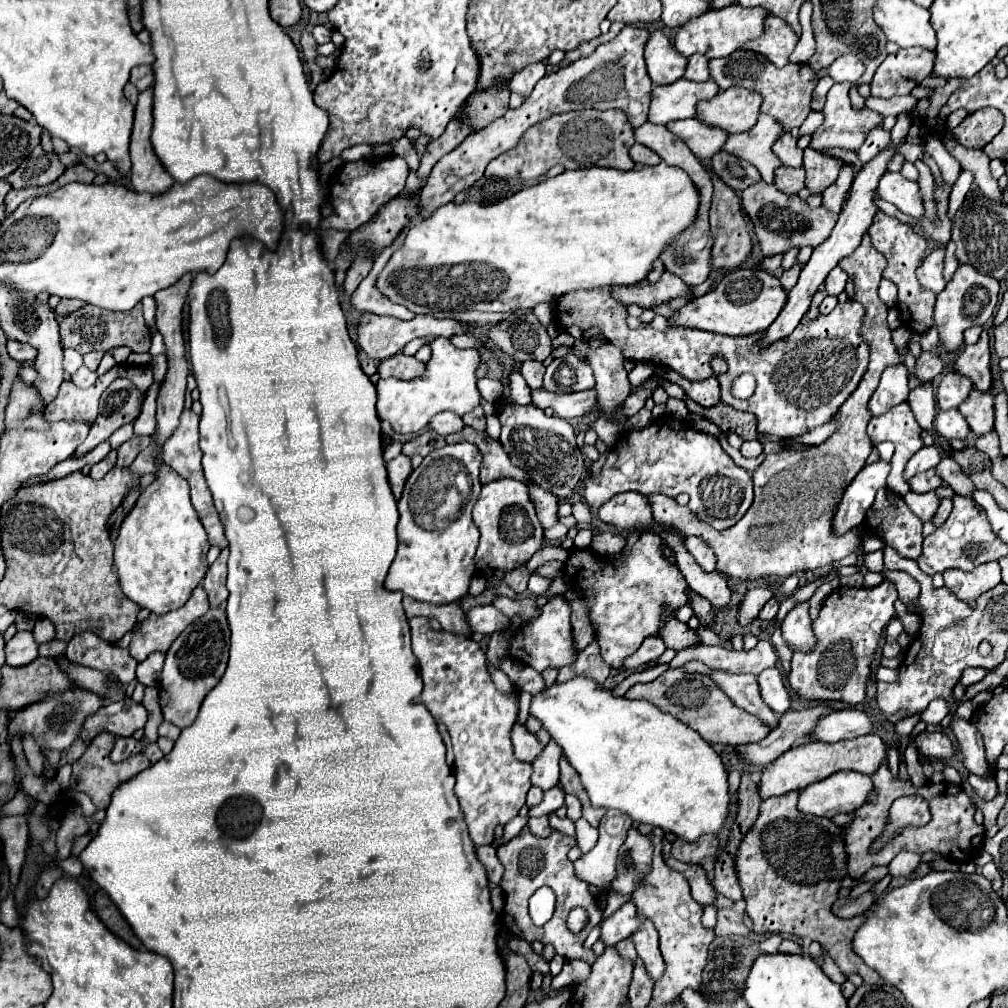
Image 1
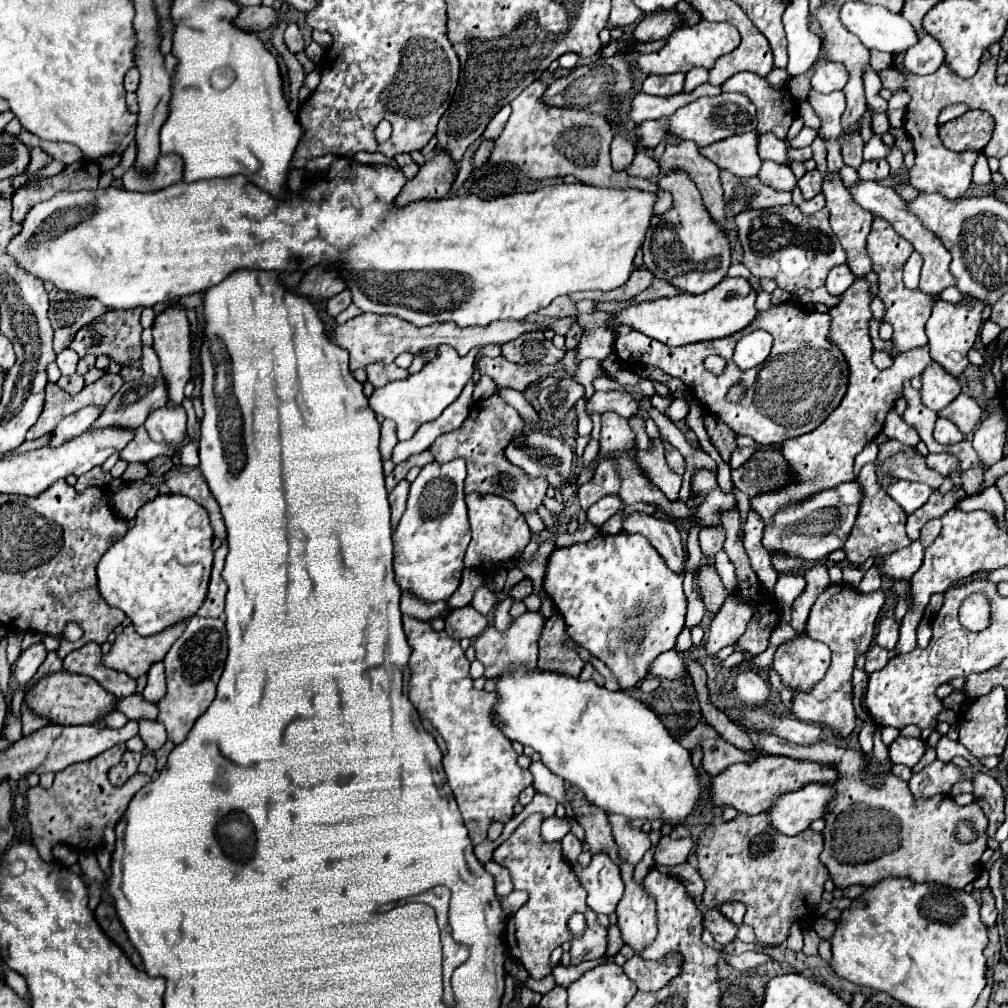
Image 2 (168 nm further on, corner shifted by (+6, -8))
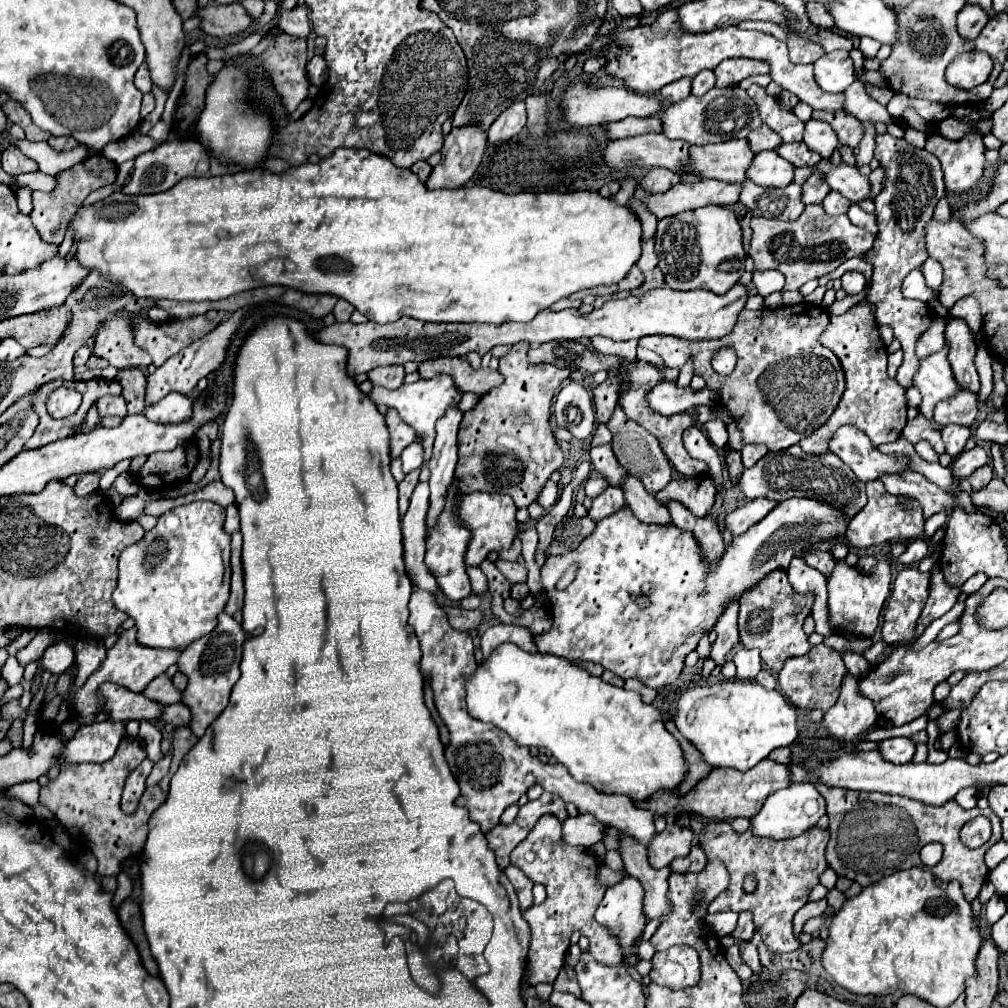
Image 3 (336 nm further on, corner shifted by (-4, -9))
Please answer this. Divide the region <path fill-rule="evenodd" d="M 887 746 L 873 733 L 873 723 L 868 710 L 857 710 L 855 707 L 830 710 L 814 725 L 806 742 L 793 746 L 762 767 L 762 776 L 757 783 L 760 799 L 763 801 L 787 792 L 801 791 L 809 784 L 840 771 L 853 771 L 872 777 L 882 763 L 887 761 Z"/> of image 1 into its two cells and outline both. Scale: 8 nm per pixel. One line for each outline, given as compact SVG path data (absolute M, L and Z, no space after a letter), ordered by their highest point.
M855 707L829 711L814 725L808 740L833 744L873 733L873 723L868 710Z
M874 733L841 740L841 742L833 744L806 740L806 742L795 745L790 750L783 752L773 762L762 767L762 776L757 783L760 799L763 801L787 792L801 791L809 784L819 782L840 771L853 771L872 777L882 763L887 761L887 746Z

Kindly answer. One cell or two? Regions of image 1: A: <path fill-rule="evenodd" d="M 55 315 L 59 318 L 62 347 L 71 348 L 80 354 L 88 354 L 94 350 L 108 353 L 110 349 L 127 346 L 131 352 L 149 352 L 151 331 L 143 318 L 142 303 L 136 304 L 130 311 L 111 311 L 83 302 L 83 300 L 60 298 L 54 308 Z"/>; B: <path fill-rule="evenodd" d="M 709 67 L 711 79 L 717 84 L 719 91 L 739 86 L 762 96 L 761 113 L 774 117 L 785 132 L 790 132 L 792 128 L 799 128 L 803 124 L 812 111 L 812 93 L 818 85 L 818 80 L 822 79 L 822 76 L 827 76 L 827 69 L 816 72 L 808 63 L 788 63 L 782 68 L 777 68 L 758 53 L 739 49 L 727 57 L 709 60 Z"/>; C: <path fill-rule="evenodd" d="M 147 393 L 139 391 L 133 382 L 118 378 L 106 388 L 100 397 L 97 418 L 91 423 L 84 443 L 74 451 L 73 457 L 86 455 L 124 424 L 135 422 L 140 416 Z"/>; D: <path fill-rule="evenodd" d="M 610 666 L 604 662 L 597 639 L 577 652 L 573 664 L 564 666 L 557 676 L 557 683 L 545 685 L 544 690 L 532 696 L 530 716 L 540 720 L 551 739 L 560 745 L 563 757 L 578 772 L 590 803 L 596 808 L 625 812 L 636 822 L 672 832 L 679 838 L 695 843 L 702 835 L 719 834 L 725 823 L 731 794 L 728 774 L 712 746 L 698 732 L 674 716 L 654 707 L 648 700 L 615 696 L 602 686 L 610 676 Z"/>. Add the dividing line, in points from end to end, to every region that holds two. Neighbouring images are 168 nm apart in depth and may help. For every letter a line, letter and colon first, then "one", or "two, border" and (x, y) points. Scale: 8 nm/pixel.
A: two, border (87, 304), (73, 312), (59, 318)
B: one
C: one
D: two, border (557, 683), (580, 674), (591, 677), (601, 685)

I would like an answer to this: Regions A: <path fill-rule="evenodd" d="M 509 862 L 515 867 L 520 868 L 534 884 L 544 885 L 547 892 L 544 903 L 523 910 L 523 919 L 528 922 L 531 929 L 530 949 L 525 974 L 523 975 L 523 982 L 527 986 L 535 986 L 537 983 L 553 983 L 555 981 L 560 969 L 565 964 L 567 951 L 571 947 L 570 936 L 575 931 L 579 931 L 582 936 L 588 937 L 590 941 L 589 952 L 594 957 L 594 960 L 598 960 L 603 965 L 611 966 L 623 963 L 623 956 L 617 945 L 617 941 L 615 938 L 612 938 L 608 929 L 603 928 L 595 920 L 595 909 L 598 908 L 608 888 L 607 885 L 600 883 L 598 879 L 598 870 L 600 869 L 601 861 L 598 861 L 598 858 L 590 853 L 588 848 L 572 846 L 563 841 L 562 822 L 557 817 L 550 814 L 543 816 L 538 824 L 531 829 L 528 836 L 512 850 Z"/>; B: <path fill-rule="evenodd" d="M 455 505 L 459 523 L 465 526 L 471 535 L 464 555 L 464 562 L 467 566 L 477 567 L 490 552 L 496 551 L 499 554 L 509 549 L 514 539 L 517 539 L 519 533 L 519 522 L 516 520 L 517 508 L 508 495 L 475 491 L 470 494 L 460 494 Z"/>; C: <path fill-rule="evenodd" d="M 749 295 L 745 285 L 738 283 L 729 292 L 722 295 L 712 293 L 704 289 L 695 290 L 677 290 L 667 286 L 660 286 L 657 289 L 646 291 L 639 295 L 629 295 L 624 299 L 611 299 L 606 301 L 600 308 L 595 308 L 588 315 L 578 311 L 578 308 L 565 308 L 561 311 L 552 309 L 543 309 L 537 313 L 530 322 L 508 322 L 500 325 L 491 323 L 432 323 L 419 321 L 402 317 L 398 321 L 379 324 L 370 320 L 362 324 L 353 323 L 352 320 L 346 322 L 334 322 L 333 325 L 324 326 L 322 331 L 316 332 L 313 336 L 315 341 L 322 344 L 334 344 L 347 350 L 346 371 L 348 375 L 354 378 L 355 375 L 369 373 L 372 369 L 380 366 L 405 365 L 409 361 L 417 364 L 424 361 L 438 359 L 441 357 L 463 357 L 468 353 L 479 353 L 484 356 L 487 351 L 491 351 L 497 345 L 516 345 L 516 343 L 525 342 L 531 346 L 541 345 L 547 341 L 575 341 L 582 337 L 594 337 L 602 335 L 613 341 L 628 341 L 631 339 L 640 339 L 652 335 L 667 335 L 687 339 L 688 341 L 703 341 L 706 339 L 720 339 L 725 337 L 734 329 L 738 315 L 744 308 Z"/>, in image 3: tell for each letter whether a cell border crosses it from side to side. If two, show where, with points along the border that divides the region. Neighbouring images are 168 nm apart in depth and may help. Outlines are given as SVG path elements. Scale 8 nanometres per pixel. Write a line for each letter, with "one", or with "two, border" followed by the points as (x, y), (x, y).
A: one
B: one
C: one

